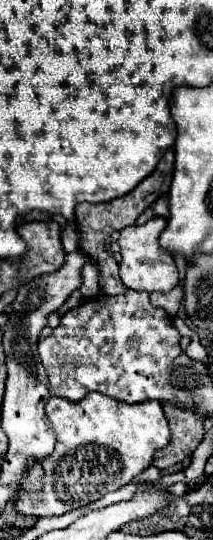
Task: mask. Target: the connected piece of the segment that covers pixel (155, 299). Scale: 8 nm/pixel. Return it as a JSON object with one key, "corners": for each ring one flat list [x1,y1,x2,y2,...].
{"corners":[[177,285,169,293,151,293,151,303,159,309,163,309,169,317,175,317,183,299,183,289]]}

